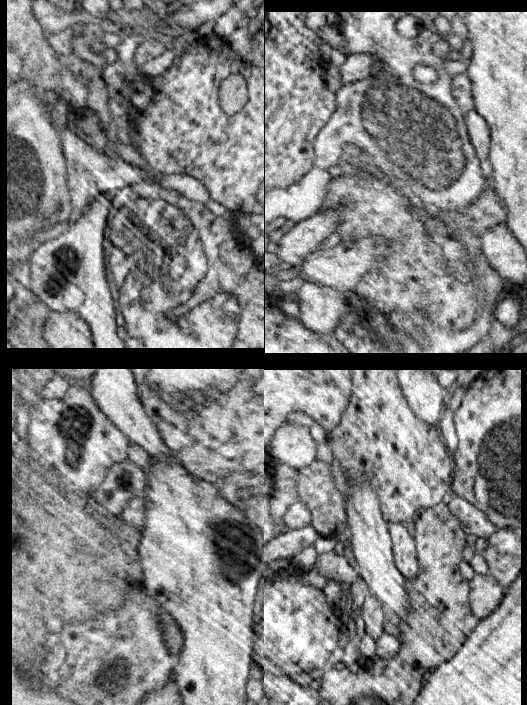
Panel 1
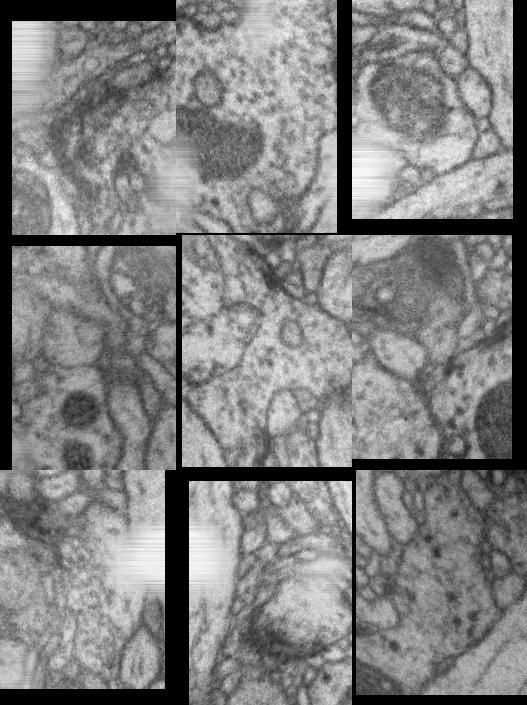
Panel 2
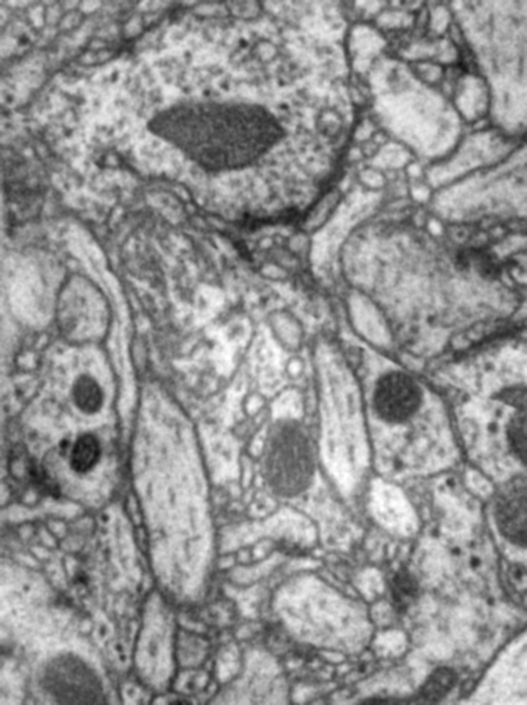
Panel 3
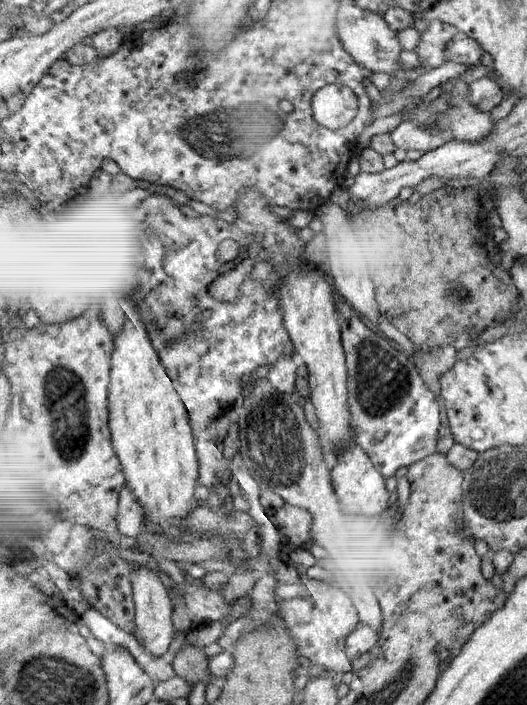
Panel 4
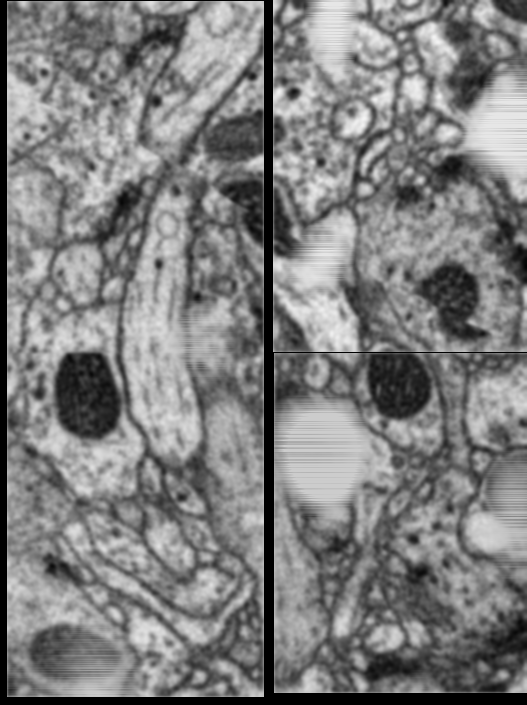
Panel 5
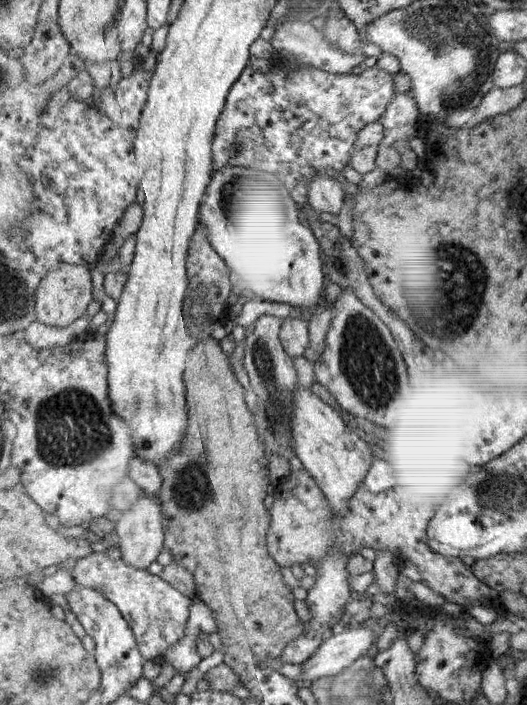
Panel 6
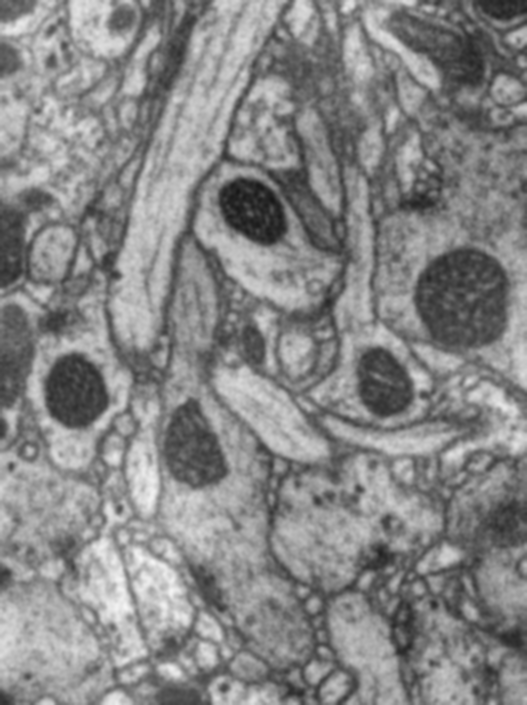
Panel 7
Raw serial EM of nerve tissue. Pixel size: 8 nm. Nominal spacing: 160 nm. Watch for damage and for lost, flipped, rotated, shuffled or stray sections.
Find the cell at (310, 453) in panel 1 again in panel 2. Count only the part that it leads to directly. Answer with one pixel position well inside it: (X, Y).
(286, 411)

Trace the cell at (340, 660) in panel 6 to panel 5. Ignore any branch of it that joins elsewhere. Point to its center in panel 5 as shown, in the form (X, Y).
(389, 638)

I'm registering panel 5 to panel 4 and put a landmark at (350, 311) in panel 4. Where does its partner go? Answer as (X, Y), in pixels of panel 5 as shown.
(373, 335)

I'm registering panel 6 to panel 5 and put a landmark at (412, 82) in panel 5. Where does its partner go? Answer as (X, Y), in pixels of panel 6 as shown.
(397, 82)

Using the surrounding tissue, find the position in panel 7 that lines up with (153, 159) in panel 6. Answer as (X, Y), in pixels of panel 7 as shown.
(159, 166)

